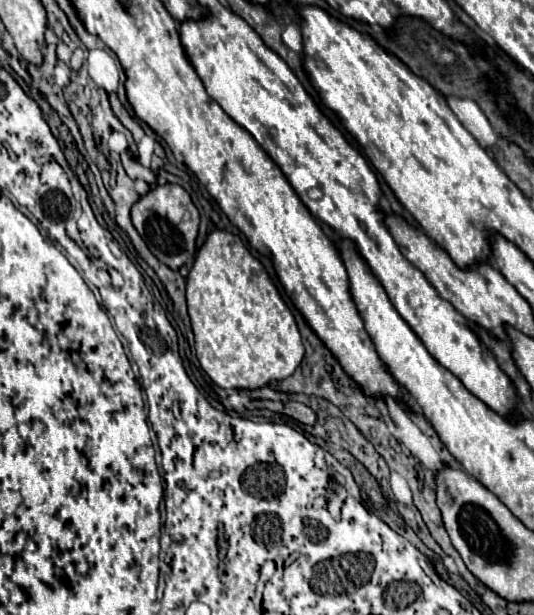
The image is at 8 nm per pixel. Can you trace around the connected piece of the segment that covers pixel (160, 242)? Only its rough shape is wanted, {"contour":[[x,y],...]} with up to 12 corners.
{"contour":[[157,185],[131,209],[169,269],[197,253],[199,211],[181,185]]}

